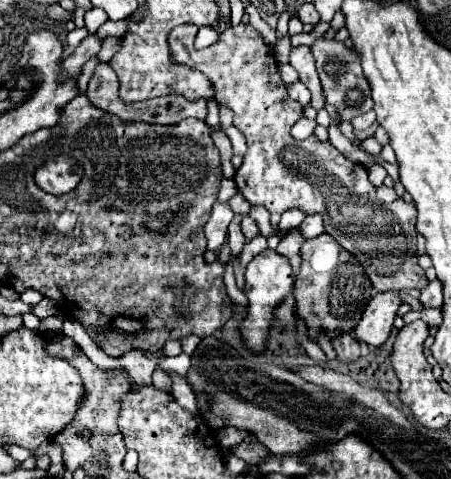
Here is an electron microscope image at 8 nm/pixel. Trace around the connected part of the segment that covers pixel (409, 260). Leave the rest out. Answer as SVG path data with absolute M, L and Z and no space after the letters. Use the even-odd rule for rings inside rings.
M249 23L229 27L221 33L219 43L201 51L193 47L195 33L195 25L179 25L169 33L171 59L205 73L213 81L215 99L233 109L233 123L249 143L249 179L237 181L239 193L251 205L263 205L271 213L273 227L277 227L281 213L287 209L299 209L305 215L319 213L325 221L325 233L359 259L377 291L423 289L427 279L415 255L415 205L397 199L397 203L387 207L377 199L363 165L343 157L329 141L319 141L315 135L305 141L291 137L291 127L303 117L303 107L287 95L273 49L255 27ZM263 173L265 189L253 185Z

